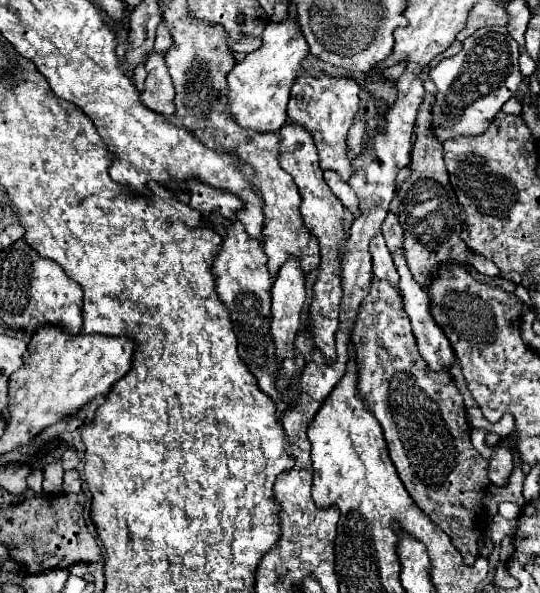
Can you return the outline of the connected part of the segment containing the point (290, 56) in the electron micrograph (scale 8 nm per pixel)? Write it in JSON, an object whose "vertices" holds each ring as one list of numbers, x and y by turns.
{"vertices":[[297,19,269,21,263,31,263,43,259,49,247,53,239,65,227,75,229,103,235,121,241,127,255,131,279,131,287,123,287,103,291,99,291,87,301,71,303,59,309,55,307,41,303,39]]}

